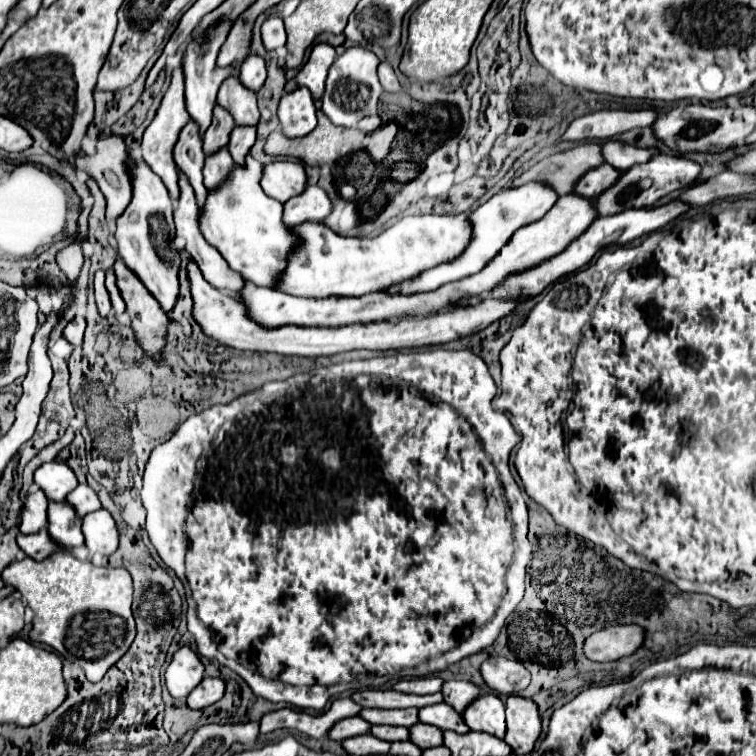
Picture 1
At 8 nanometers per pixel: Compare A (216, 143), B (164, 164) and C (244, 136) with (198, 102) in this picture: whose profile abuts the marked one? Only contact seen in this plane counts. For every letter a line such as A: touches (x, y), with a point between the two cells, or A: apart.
A: touches (211, 120)
B: touches (184, 93)
C: apart

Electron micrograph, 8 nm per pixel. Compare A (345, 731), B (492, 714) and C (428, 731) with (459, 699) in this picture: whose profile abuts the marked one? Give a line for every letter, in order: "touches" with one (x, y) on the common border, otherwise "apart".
A: apart
B: touches (469, 703)
C: apart

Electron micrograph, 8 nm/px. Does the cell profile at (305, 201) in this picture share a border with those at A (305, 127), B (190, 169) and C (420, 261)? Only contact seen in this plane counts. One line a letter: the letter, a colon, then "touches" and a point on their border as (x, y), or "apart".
A: apart
B: apart
C: touches (307, 222)

